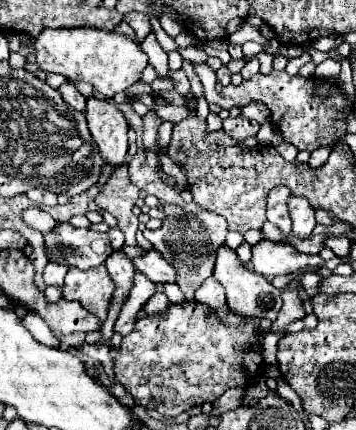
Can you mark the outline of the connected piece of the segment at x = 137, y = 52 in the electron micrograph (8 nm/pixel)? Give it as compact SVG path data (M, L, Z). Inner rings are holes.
M47 29L35 39L37 63L45 73L59 73L67 79L87 81L95 87L95 91L103 93L111 99L119 91L127 91L133 83L139 81L143 69L147 67L147 55L141 51L139 43L103 29Z

